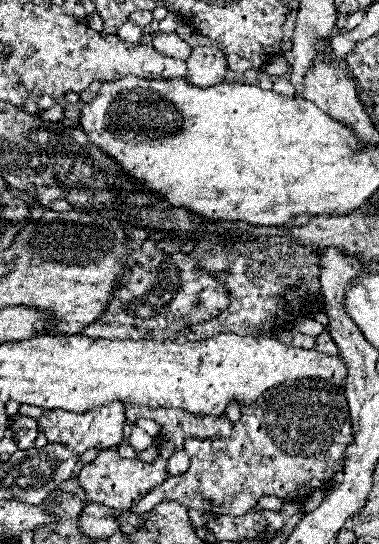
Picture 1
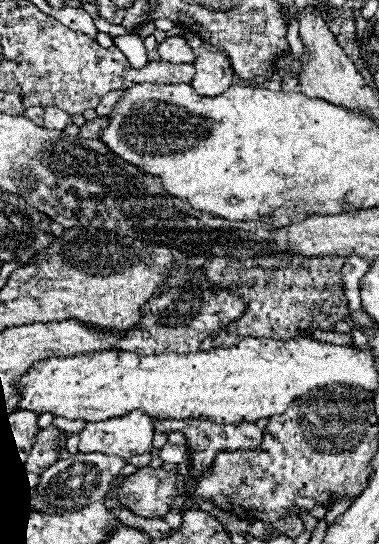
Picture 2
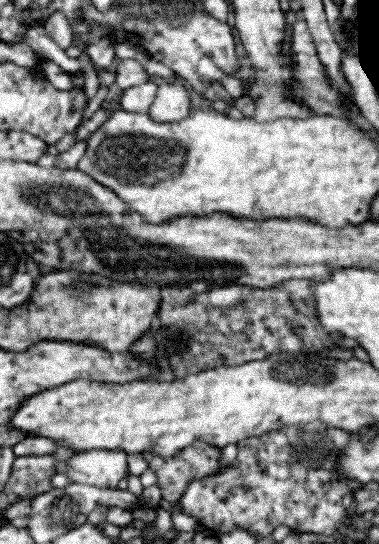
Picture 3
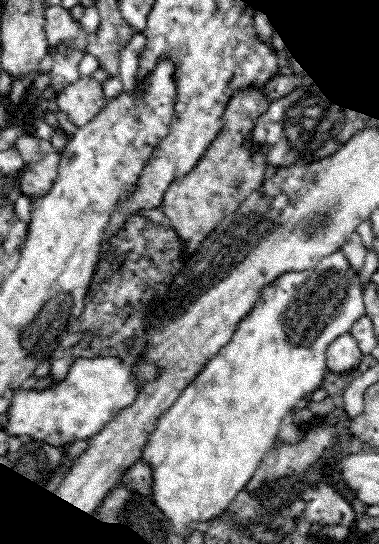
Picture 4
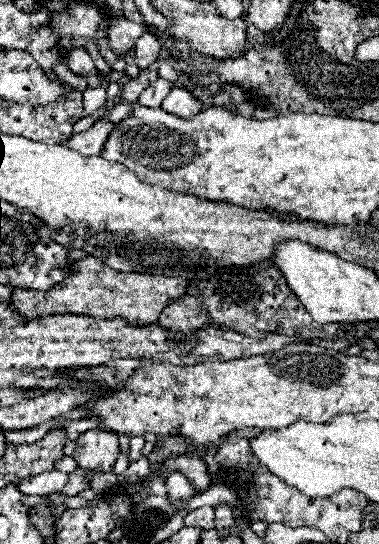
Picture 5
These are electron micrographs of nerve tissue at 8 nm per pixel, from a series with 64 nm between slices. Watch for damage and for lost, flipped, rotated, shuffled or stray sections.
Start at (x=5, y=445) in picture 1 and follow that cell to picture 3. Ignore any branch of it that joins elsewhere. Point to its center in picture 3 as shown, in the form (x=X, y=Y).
(x=31, y=476)

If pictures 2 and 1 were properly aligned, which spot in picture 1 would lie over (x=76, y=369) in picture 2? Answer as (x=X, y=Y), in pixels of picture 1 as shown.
(x=49, y=354)

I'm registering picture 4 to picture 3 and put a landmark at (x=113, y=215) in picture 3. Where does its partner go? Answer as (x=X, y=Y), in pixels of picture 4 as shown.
(x=284, y=250)

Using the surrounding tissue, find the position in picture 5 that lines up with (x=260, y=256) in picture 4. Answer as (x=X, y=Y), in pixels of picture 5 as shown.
(x=140, y=219)

